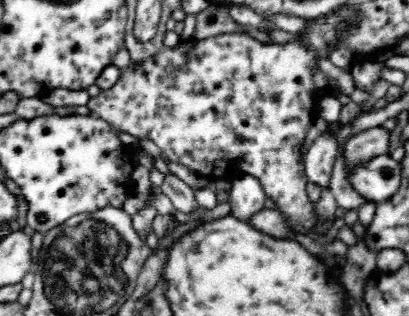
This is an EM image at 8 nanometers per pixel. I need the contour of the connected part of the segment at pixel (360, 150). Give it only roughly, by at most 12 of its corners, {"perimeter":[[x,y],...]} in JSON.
{"perimeter":[[385,124],[352,136],[345,164],[389,153],[393,126]]}

